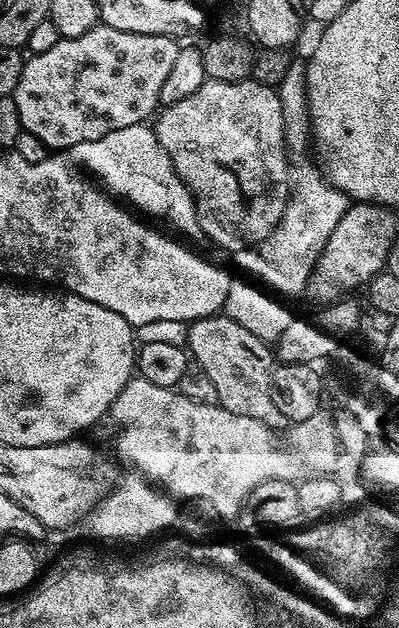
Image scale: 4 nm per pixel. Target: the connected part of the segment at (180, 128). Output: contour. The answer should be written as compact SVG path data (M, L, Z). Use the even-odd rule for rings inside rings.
M205 79L202 87L198 87L198 91L194 91L194 95L189 95L187 99L182 99L179 103L163 106L155 114L154 128L158 135L158 143L162 143L162 148L166 150L166 155L170 155L170 163L174 163L174 171L178 171L184 186L192 192L192 198L196 204L196 218L200 224L201 234L211 244L213 241L218 248L229 249L229 254L235 255L241 253L243 249L262 243L272 234L274 227L278 227L278 223L286 211L286 203L288 202L288 194L290 192L290 178L288 175L288 152L284 146L282 103L280 102L279 92L273 86L263 85L251 79L235 81L234 83Z

